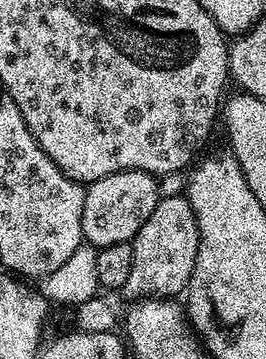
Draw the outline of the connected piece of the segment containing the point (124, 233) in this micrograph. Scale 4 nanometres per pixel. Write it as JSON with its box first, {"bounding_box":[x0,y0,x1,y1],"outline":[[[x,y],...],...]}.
{"bounding_box":[80,172,160,249],"outline":[[[117,172],[89,184],[84,198],[84,214],[80,218],[83,241],[96,249],[131,243],[140,226],[144,226],[144,222],[148,220],[148,214],[156,210],[160,199],[158,184],[159,181],[148,172]]]}

